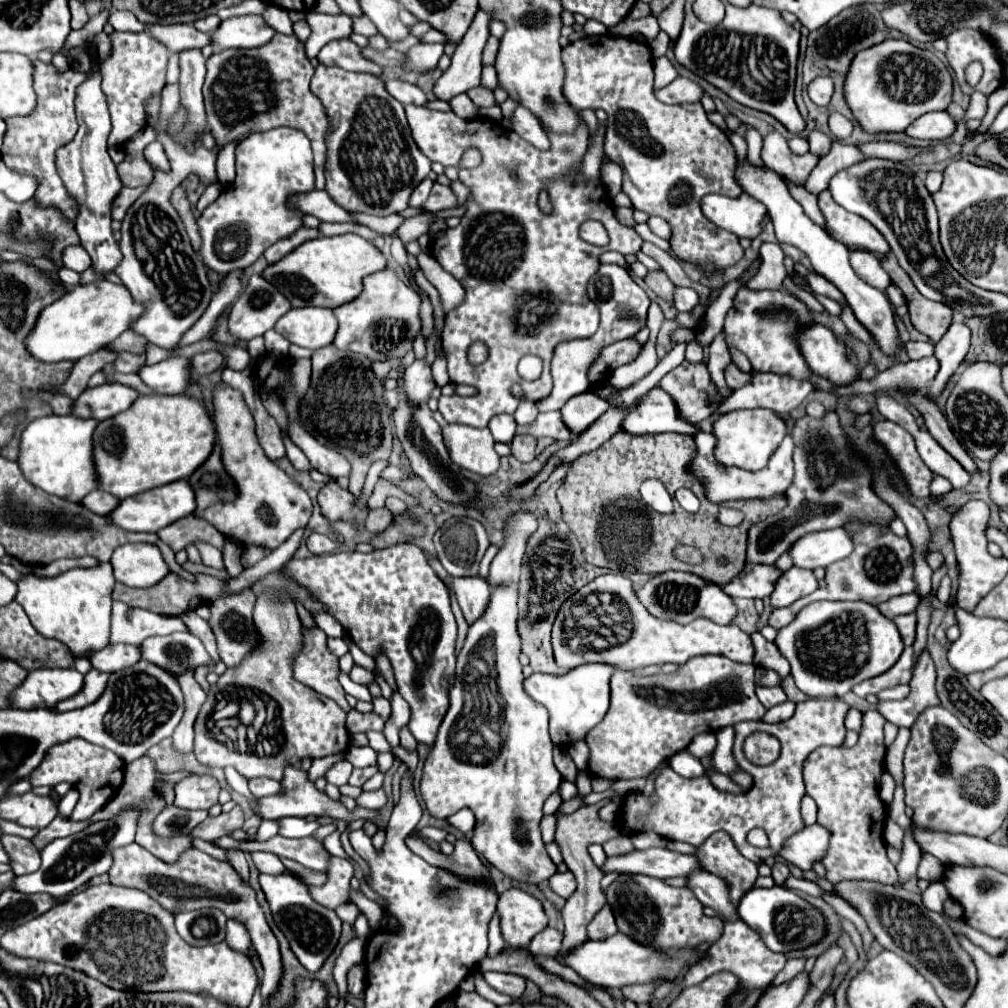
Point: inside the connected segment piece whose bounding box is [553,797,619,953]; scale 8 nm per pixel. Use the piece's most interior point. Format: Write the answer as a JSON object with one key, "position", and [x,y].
{"position":[575,832]}

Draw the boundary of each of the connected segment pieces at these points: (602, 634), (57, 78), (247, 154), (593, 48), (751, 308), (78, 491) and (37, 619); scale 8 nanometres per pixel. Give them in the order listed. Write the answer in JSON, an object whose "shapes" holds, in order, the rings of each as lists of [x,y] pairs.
{"shapes":[[[[617,571],[593,579],[561,605],[553,625],[553,649],[557,665],[565,671],[583,663],[609,663],[617,665],[617,669],[663,663],[683,665],[695,655],[725,655],[739,663],[753,661],[751,635],[737,625],[721,627],[705,617],[687,625],[659,619],[639,601],[631,579]]],[[[35,59],[35,93],[37,93],[37,107],[31,117],[11,117],[7,119],[7,133],[1,147],[1,159],[27,175],[33,175],[37,179],[37,191],[35,199],[39,205],[55,205],[57,209],[63,209],[67,213],[69,221],[75,221],[75,201],[69,197],[69,193],[63,189],[63,183],[59,181],[59,175],[55,175],[55,149],[61,145],[67,145],[75,131],[75,89],[79,83],[85,81],[87,75],[65,71],[63,75],[57,73],[53,65],[41,63]]],[[[297,129],[251,133],[237,145],[235,157],[235,181],[197,219],[203,237],[203,263],[223,275],[253,265],[267,247],[293,235],[303,225],[303,213],[289,209],[287,201],[291,195],[315,189],[311,143]]],[[[589,35],[579,41],[569,43],[561,51],[561,61],[565,67],[563,95],[571,107],[577,111],[585,107],[601,107],[607,115],[607,133],[605,133],[605,155],[619,163],[623,169],[623,191],[631,199],[633,207],[647,213],[659,215],[673,227],[671,249],[677,259],[697,265],[707,277],[715,271],[723,271],[735,265],[743,257],[743,247],[735,233],[719,229],[705,215],[701,215],[699,201],[707,193],[721,193],[727,197],[739,197],[741,189],[735,185],[735,149],[729,137],[715,127],[703,109],[701,103],[681,103],[665,105],[651,91],[651,51],[647,45],[613,35]]],[[[743,287],[735,295],[735,303],[725,317],[723,331],[727,333],[727,343],[743,351],[755,371],[773,371],[795,379],[809,379],[809,367],[803,363],[803,355],[793,343],[793,335],[799,327],[811,321],[811,313],[805,303],[793,295],[785,291],[749,291]]],[[[51,415],[31,423],[21,437],[21,453],[19,467],[27,481],[37,485],[39,489],[63,497],[67,501],[81,501],[93,489],[99,489],[97,471],[93,463],[93,431],[97,421],[79,419],[79,417],[61,417]]],[[[99,563],[91,569],[71,569],[53,579],[39,579],[29,573],[17,583],[19,593],[15,601],[25,609],[31,625],[43,633],[43,637],[59,639],[69,649],[97,651],[109,643],[113,585],[115,577],[109,563]]]]}

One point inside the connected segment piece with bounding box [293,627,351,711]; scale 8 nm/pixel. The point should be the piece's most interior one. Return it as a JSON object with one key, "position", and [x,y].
{"position":[316,666]}

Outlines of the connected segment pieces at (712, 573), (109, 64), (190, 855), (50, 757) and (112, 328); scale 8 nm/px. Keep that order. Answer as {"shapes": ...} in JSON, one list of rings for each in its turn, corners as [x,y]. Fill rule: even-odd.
{"shapes":[[[[619,431],[607,443],[603,443],[599,449],[577,457],[571,465],[571,471],[565,477],[565,483],[557,491],[557,499],[563,507],[563,519],[567,519],[569,529],[577,535],[579,543],[583,545],[583,553],[587,557],[587,561],[591,561],[599,567],[607,567],[607,569],[631,571],[631,573],[637,571],[637,573],[651,573],[651,575],[659,575],[659,573],[665,573],[671,569],[673,571],[691,571],[691,573],[703,577],[705,581],[711,581],[717,585],[725,585],[731,579],[735,579],[745,567],[747,531],[753,525],[753,521],[745,519],[739,527],[725,527],[725,525],[717,523],[715,515],[717,515],[719,505],[711,503],[705,497],[703,485],[689,471],[689,463],[695,459],[695,453],[697,453],[697,447],[695,447],[695,441],[691,435],[681,435],[681,433],[633,435],[627,431]],[[651,477],[659,479],[669,489],[669,493],[675,493],[679,487],[691,489],[699,497],[701,509],[697,513],[687,513],[683,507],[675,505],[675,511],[669,515],[647,511],[647,505],[643,505],[643,499],[639,495],[639,485]],[[675,545],[695,545],[705,555],[705,563],[691,567],[687,563],[677,561],[673,557]],[[721,555],[725,555],[729,559],[727,565],[717,563],[717,557],[721,557]]],[[[149,29],[141,33],[115,31],[111,35],[111,43],[113,43],[113,55],[107,61],[99,63],[99,69],[103,73],[103,93],[107,95],[107,103],[111,111],[113,131],[109,135],[109,145],[113,147],[113,145],[123,145],[147,125],[145,105],[153,95],[159,95],[161,89],[167,85],[165,73],[171,51],[161,41],[157,41],[149,33]]],[[[131,843],[131,845],[125,845],[113,853],[113,865],[109,869],[109,879],[113,885],[143,889],[163,909],[167,909],[173,915],[183,913],[183,911],[203,909],[203,907],[215,907],[215,909],[223,911],[229,919],[239,921],[247,929],[247,933],[253,941],[253,947],[261,959],[263,1003],[277,991],[281,975],[283,975],[279,941],[265,921],[265,913],[257,901],[255,889],[249,883],[245,883],[229,863],[221,863],[221,861],[217,861],[217,859],[209,857],[207,853],[193,847],[193,849],[185,851],[177,863],[167,865],[161,859],[157,859],[155,855],[151,855],[147,849],[143,849],[141,845]]],[[[79,737],[63,741],[59,745],[53,745],[41,765],[29,775],[31,785],[57,785],[61,781],[69,781],[73,783],[73,787],[81,793],[73,813],[71,813],[71,821],[85,821],[87,817],[91,817],[93,813],[97,813],[117,791],[117,787],[123,781],[123,761],[111,753],[109,749],[103,749],[99,745],[93,745],[89,741],[83,741]]],[[[97,279],[87,285],[75,285],[41,311],[35,329],[27,337],[27,347],[33,357],[39,357],[47,363],[65,359],[77,361],[115,341],[143,313],[145,305],[135,301],[125,285],[115,285],[105,279]]]]}

